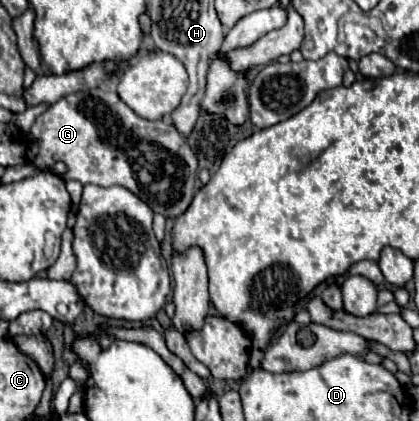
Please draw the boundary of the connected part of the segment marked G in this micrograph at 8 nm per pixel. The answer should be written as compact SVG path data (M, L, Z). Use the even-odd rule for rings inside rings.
M85 88L77 94L69 94L49 106L33 124L29 134L27 156L33 164L49 170L57 160L67 164L67 174L63 178L79 180L81 184L97 186L125 186L137 194L143 202L151 206L153 212L169 216L179 216L187 210L197 180L197 156L187 146L187 142L177 134L173 124L167 120L145 120L137 116L115 90L109 88Z

